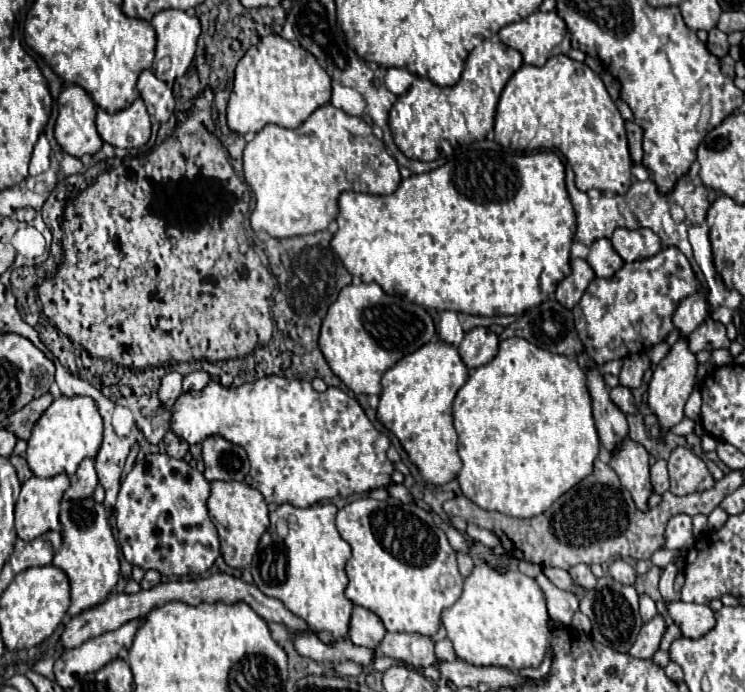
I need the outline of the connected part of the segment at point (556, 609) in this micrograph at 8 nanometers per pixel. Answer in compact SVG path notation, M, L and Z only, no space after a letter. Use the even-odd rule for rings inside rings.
M540 574L536 578L536 582L546 596L550 618L568 626L572 620L572 614L578 610L578 596L574 592L566 592L566 590L556 588L554 584L550 584L550 580L544 574Z

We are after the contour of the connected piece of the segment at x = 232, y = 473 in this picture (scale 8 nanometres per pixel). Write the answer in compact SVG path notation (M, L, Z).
M210 436L202 442L202 458L206 464L204 478L208 482L214 480L244 482L250 470L246 452L240 446L224 440L222 436Z

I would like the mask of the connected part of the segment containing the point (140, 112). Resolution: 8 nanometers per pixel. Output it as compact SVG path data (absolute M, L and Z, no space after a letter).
M138 98L132 106L116 114L98 110L96 128L98 128L100 138L116 148L144 146L150 138L150 116L146 112L144 100Z

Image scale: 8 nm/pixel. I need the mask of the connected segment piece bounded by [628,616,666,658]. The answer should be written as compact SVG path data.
M654 616L638 634L638 640L630 648L630 656L634 658L652 658L652 654L660 648L660 638L664 634L664 620L662 616Z

